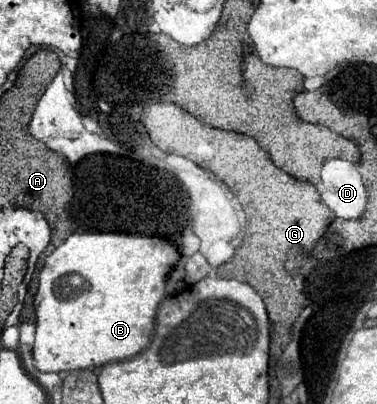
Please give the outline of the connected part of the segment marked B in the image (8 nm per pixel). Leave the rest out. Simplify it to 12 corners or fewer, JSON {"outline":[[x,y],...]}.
{"outline":[[72,233],[34,299],[32,361],[90,369],[150,345],[174,243]]}

